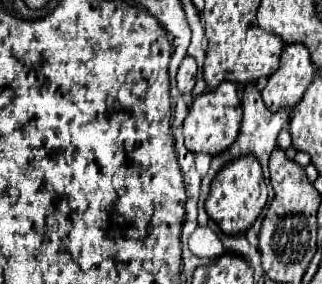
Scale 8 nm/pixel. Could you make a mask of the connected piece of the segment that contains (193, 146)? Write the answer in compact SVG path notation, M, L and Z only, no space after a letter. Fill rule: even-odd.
M221 82L217 88L195 96L189 114L183 122L185 146L191 152L209 152L211 156L223 152L233 144L233 138L237 138L241 116L243 110L241 110L241 100L237 96L237 86L233 82Z

